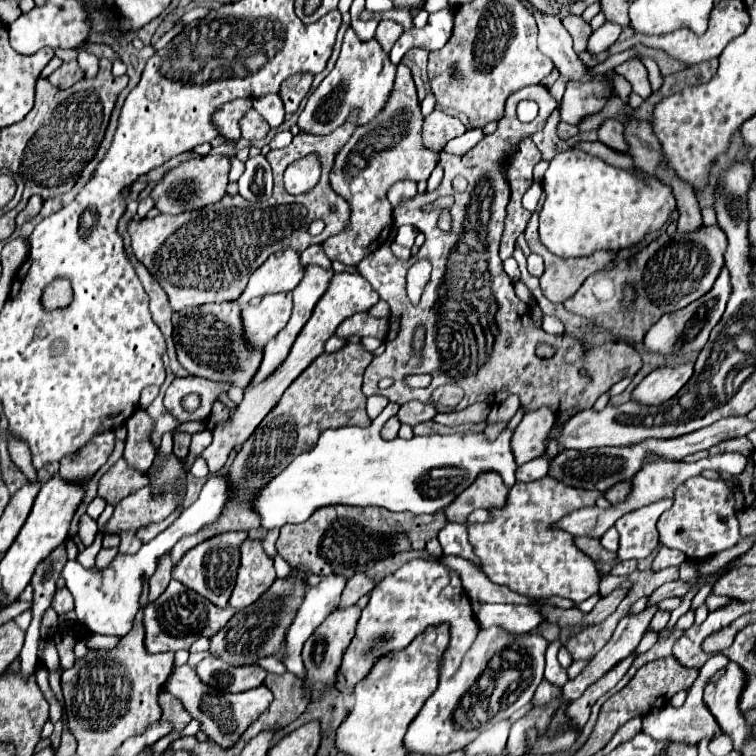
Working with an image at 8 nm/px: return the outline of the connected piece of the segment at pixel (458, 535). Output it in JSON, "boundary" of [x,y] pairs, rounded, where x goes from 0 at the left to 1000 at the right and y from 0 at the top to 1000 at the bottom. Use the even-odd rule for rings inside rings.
{"boundary":[[[593,692],[582,702],[579,713],[587,726],[587,734],[608,734],[608,737],[616,737],[616,739],[627,742],[630,747],[635,747],[619,718],[619,694],[616,692]]]}

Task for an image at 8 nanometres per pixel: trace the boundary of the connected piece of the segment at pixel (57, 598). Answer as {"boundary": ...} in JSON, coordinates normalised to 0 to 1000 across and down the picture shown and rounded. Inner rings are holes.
{"boundary":[[[85,776],[85,779],[77,779],[77,782],[71,784],[69,803],[71,803],[71,808],[74,808],[77,813],[85,813],[85,811],[90,811],[90,808],[95,808],[95,806],[98,806],[95,787],[93,787],[93,782],[90,782],[87,776]]]}

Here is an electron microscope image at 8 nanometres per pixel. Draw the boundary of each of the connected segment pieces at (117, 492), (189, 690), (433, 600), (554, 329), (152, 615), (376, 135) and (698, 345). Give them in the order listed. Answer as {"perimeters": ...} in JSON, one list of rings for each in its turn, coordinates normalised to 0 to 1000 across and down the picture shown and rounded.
{"perimeters":[[[[159,607],[132,631],[130,655],[135,660],[140,660],[140,665],[151,668],[151,665],[161,663],[164,657],[169,657],[172,652],[188,647],[196,639],[198,639],[196,628],[177,623],[175,618],[167,615],[164,607]]],[[[249,880],[241,882],[230,882],[228,893],[222,896],[225,901],[225,917],[230,922],[235,922],[241,927],[241,933],[246,935],[246,940],[262,951],[267,956],[270,970],[280,978],[288,980],[291,988],[307,988],[307,983],[315,980],[315,975],[325,967],[325,962],[339,954],[360,930],[360,917],[352,906],[336,909],[333,914],[323,914],[323,917],[296,917],[296,914],[286,914],[275,906],[270,906],[259,888]]],[[[545,739],[524,758],[511,761],[497,782],[489,784],[487,800],[479,806],[479,816],[471,827],[471,840],[460,853],[450,888],[455,890],[463,906],[481,898],[503,866],[511,866],[521,858],[534,858],[550,840],[556,840],[566,827],[593,824],[595,828],[595,851],[589,860],[582,884],[582,899],[598,896],[619,856],[627,851],[635,827],[624,811],[624,798],[611,779],[608,763],[603,755],[593,755],[579,742]]],[[[720,417],[717,435],[720,435],[722,440],[730,440],[730,443],[743,443],[743,440],[746,440],[746,430],[743,430],[743,425],[738,425],[735,419],[728,419],[728,417]]],[[[228,766],[222,779],[198,800],[190,803],[190,835],[193,835],[193,861],[196,864],[217,864],[217,861],[235,861],[251,858],[251,853],[262,843],[280,843],[291,835],[302,819],[312,811],[310,803],[286,803],[275,792],[265,790],[259,782],[243,776],[238,769]]],[[[526,86],[524,112],[511,144],[489,163],[471,171],[466,184],[450,197],[437,229],[439,250],[452,258],[466,274],[466,292],[458,306],[431,316],[426,324],[437,345],[450,345],[471,353],[481,337],[513,319],[519,303],[519,271],[511,261],[513,250],[532,237],[563,239],[577,221],[579,205],[558,192],[558,149],[550,128],[550,115],[537,86]]],[[[960,353],[955,356],[955,361],[950,364],[942,385],[937,385],[937,390],[926,393],[923,398],[913,401],[910,406],[894,411],[894,414],[884,414],[878,417],[852,446],[852,462],[860,467],[870,467],[870,470],[910,470],[915,464],[929,464],[931,454],[937,451],[939,438],[947,433],[947,427],[952,425],[960,398],[966,390],[966,364],[960,358]]]]}

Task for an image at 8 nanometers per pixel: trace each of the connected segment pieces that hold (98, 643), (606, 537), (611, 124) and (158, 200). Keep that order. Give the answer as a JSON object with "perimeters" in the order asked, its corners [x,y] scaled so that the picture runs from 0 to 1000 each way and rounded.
{"perimeters":[[[[123,839],[116,845],[116,854],[122,858],[148,858],[148,856],[153,856],[156,848],[159,845],[153,845],[153,840]]],[[[807,697],[799,708],[796,708],[796,721],[799,721],[799,726],[804,726],[804,729],[815,729],[815,724],[817,724],[817,702],[812,700],[812,697]]],[[[802,157],[794,171],[791,171],[791,187],[796,187],[799,192],[815,197],[815,200],[828,200],[828,192],[825,192],[825,181],[823,181],[823,163],[815,160],[815,157]]],[[[272,205],[272,208],[257,208],[235,221],[225,224],[198,253],[198,261],[204,263],[204,274],[217,284],[235,284],[243,279],[257,279],[265,274],[272,274],[275,269],[286,269],[296,261],[299,245],[302,245],[302,226],[304,226],[304,208],[302,205]]]]}

